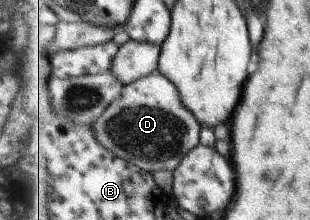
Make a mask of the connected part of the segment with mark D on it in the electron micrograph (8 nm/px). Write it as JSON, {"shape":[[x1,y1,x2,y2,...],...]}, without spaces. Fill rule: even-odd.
{"shape":[[159,70,126,85,122,97,117,99,93,126,100,143,117,156,150,173,159,172,159,170,175,172,183,164,187,154,193,152,201,144,201,130,203,130,199,119,188,106,185,106,179,87]]}

